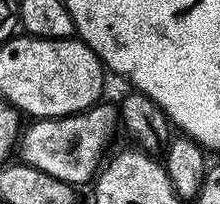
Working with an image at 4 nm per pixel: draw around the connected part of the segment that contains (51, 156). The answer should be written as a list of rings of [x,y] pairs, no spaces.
[[[99,102],[85,112],[71,116],[53,116],[51,120],[38,118],[27,123],[20,133],[16,149],[21,163],[44,170],[44,174],[52,174],[52,178],[60,178],[65,184],[89,185],[107,155],[106,143],[114,132],[114,124],[116,128],[120,120],[115,105],[113,108],[106,103]]]

